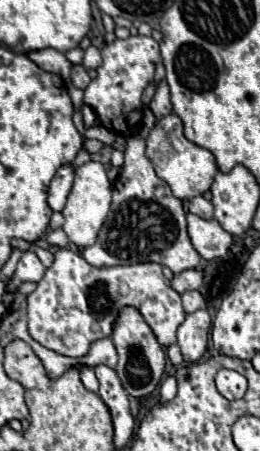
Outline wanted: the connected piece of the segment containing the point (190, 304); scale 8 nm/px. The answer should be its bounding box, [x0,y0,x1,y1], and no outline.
[182,290,206,312]

